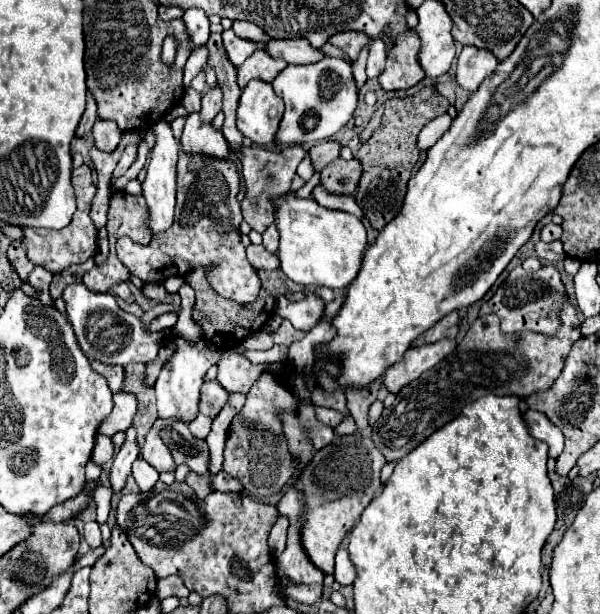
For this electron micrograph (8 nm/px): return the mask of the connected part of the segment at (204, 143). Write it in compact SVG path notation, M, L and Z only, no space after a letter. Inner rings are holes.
M190 113L182 133L182 149L192 153L202 153L210 157L228 157L230 145L220 129L212 123L204 123L200 113Z

